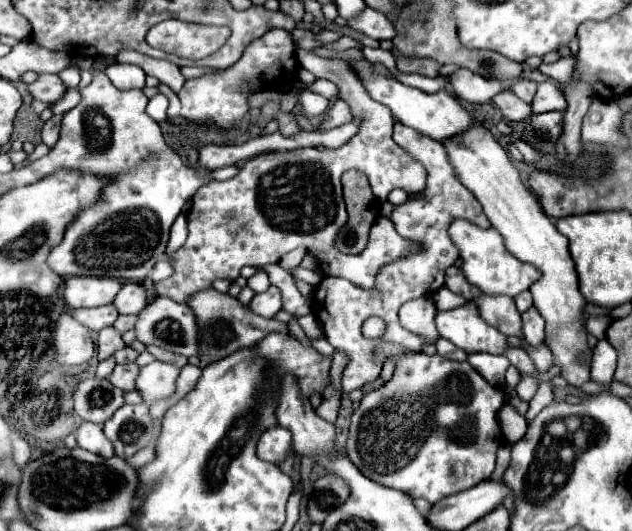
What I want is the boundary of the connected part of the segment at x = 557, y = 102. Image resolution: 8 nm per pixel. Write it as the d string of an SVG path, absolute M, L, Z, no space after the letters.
M540 83L536 97L532 101L534 113L546 113L546 111L566 111L566 99L560 89L556 89L552 83Z

